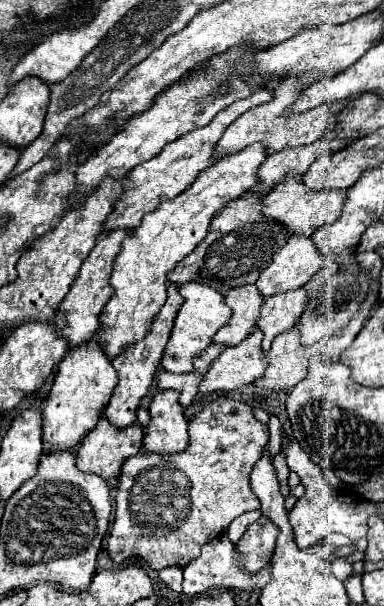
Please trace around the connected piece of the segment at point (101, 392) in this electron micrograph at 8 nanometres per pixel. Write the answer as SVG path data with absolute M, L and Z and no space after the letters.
M94 336L86 344L78 344L70 348L58 366L58 374L54 378L42 414L46 450L78 450L82 436L90 428L94 428L102 408L106 408L114 384L116 384L116 370L110 358L106 356L102 344L98 342L98 336Z

